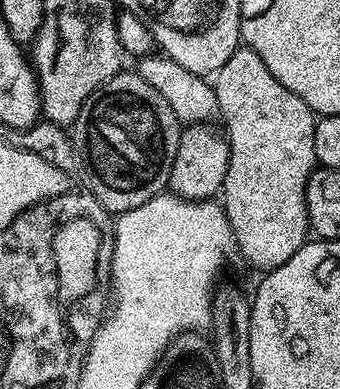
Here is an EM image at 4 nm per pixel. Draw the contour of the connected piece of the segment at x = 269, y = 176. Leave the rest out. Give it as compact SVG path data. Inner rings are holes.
M246 46L236 49L234 54L226 60L214 76L214 87L216 89L216 97L219 104L219 117L224 120L224 133L228 138L228 147L231 150L230 162L227 166L227 174L224 179L224 187L222 192L222 203L224 205L224 213L227 214L227 220L230 222L232 237L235 247L239 248L243 258L252 266L261 272L269 272L288 261L294 253L301 248L310 236L310 225L308 223L308 207L305 204L305 186L309 182L312 173L318 167L316 151L314 150L314 130L316 129L317 115L312 112L306 102L302 101L293 91L286 90L272 74L266 69L266 64L262 62L262 58L258 54L250 50Z

